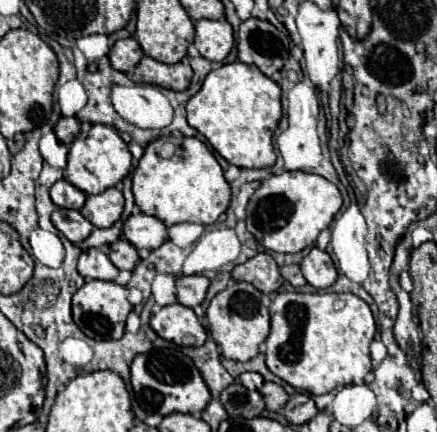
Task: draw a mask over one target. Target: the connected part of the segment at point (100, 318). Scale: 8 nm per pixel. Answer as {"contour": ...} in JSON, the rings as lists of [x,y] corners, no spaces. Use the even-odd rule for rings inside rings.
{"contour":[[[88,279],[72,297],[72,317],[78,329],[90,339],[120,339],[124,335],[124,323],[132,305],[128,303],[128,289],[114,281]]]}

